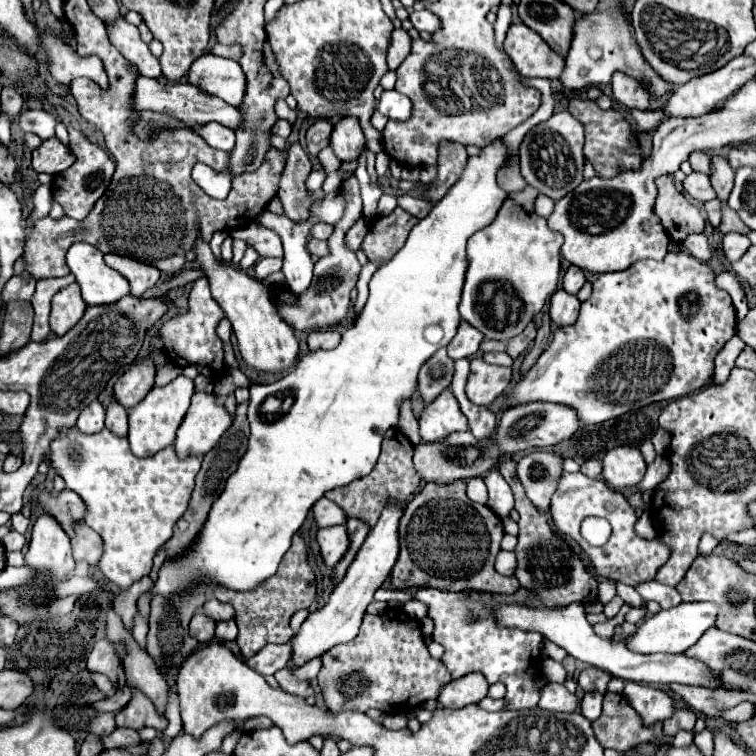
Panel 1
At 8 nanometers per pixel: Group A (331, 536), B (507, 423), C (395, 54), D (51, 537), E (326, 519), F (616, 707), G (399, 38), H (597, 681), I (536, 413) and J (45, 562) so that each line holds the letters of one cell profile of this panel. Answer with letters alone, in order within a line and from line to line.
A
B I
C G
D J
E
F
H

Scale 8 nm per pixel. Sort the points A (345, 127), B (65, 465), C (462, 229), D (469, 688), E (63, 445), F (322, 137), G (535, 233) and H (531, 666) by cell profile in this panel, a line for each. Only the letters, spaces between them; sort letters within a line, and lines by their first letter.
A
B E
C
D
F
G
H

